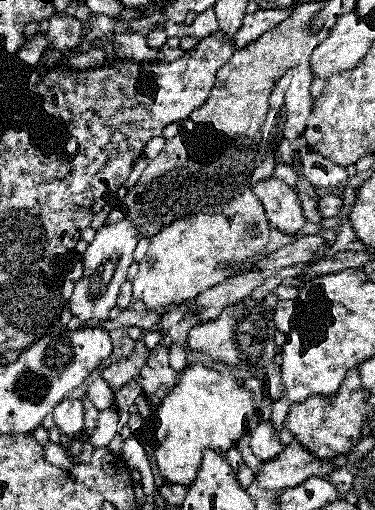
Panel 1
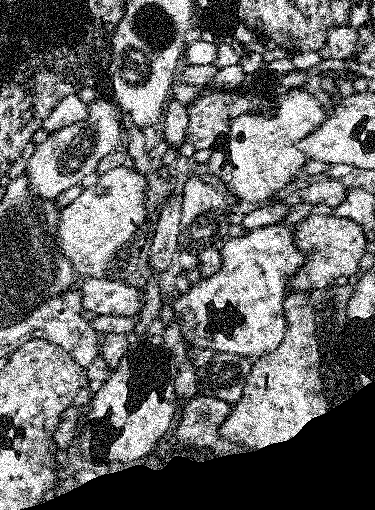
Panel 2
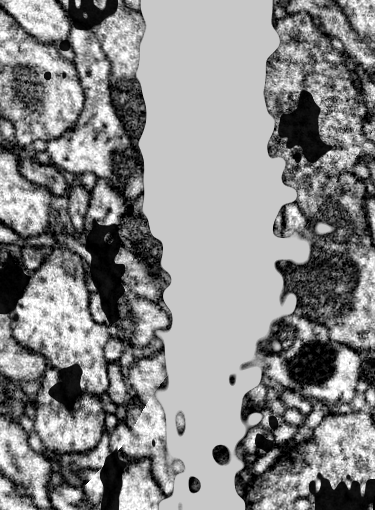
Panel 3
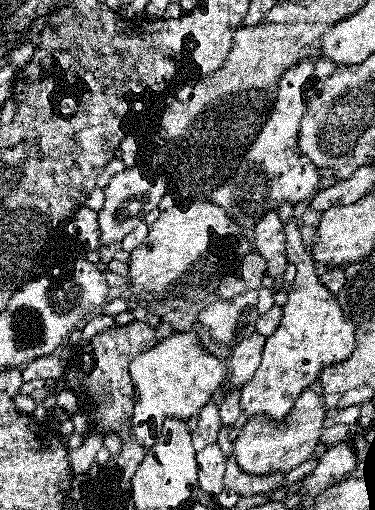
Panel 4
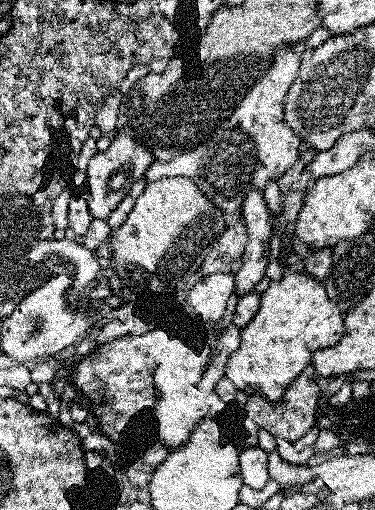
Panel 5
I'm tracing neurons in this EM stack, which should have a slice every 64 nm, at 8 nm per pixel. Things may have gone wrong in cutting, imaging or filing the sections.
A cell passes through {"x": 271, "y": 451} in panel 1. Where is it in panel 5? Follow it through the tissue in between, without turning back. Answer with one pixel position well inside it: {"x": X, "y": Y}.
{"x": 254, "y": 462}

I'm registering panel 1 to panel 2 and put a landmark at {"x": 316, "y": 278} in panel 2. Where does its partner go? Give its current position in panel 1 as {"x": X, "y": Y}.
{"x": 359, "y": 402}

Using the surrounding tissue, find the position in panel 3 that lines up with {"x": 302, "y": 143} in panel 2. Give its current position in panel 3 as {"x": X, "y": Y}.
{"x": 149, "y": 469}

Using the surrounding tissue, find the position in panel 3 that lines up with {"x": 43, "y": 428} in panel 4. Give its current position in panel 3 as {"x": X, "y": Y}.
{"x": 279, "y": 457}

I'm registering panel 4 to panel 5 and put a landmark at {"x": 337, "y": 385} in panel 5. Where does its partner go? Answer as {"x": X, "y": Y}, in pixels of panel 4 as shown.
{"x": 347, "y": 402}

